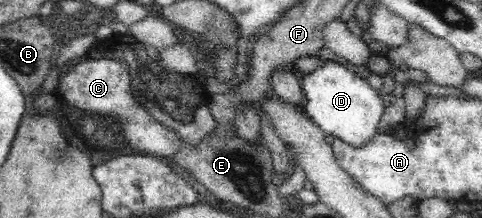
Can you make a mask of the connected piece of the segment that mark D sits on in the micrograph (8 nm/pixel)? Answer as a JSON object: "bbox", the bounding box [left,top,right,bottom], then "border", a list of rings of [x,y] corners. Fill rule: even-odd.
{"bbox":[302,61,387,149],"border":[[[325,61],[302,82],[305,103],[302,111],[326,135],[333,135],[355,149],[363,149],[379,135],[379,123],[387,106],[379,90],[340,63]]]}

